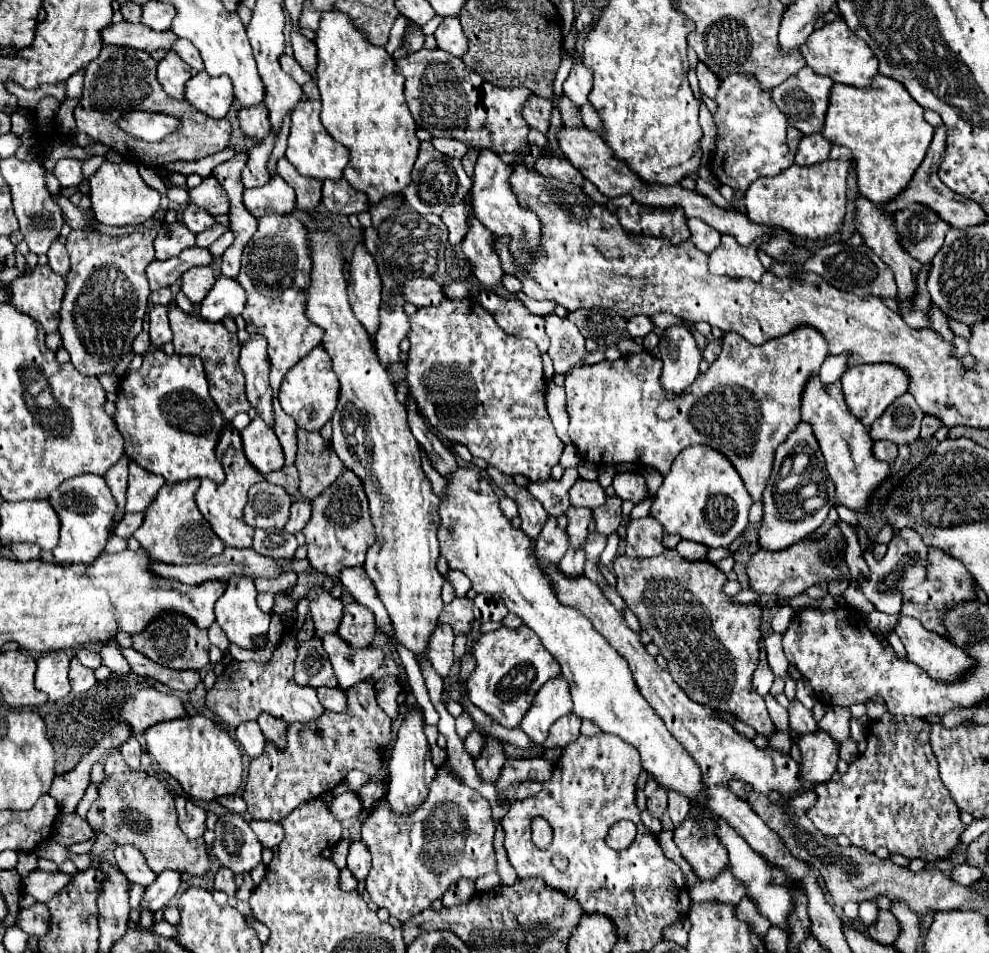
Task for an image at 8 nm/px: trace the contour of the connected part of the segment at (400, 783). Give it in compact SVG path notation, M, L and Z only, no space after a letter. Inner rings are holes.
M414 707L408 709L406 719L402 721L402 727L398 729L398 737L396 737L392 755L390 755L388 771L390 771L390 775L388 775L390 783L388 783L386 799L388 799L390 811L394 815L414 813L424 803L424 799L428 797L430 783L436 777L436 767L430 759L430 745L428 745L426 735L424 735L424 719L422 719L422 713Z

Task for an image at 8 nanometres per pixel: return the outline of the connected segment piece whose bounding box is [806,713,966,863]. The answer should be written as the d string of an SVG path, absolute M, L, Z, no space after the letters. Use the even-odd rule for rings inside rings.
M886 713L884 717L880 717L880 721L878 721L878 723L874 723L874 725L870 727L870 735L868 735L870 738L868 738L869 741L867 741L867 746L868 742L872 744L869 744L870 746L865 750L864 753L862 753L862 755L860 755L860 757L858 757L858 759L856 759L856 761L854 761L854 763L850 763L848 771L846 771L846 773L844 773L844 775L842 775L838 781L832 781L832 779L830 779L830 781L818 783L818 785L814 787L814 793L816 793L816 803L814 803L814 805L812 805L812 807L806 811L806 815L812 819L812 823L816 825L816 829L820 829L820 831L822 831L826 837L838 837L838 835L846 835L846 837L852 841L852 845L856 845L856 847L864 847L864 849L866 849L866 851L870 851L870 853L874 853L878 847L886 847L890 853L900 853L900 855L904 855L904 857L906 857L906 859L910 859L910 861L912 861L912 859L922 859L922 861L926 861L926 863L932 863L932 861L938 861L938 859L948 859L948 857L950 857L950 855L952 855L952 853L958 849L958 845L960 845L960 835L962 835L962 831L966 829L966 825L960 821L958 807L956 807L956 803L952 801L950 791L944 787L944 783L942 783L942 781L940 781L940 777L938 777L938 763L936 763L936 757L932 755L932 747L930 747L930 743L928 743L928 731L930 731L930 723L928 723L928 721L924 721L924 719L920 719L920 717L918 717L918 719L916 719L916 717L896 717L896 715L890 715L890 713Z

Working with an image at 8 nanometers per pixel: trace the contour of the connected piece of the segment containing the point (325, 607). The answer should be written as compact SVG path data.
M312 585L308 591L308 603L310 603L316 635L322 637L324 633L334 633L340 623L340 615L344 607L342 601L334 599L330 591L322 589L320 585Z

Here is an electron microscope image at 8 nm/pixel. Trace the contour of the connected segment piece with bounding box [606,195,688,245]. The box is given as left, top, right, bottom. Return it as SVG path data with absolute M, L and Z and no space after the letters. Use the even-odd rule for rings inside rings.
M614 197L606 203L610 211L616 211L622 227L634 235L668 237L672 245L680 245L688 239L686 217L680 207L652 207L634 201L632 197Z

